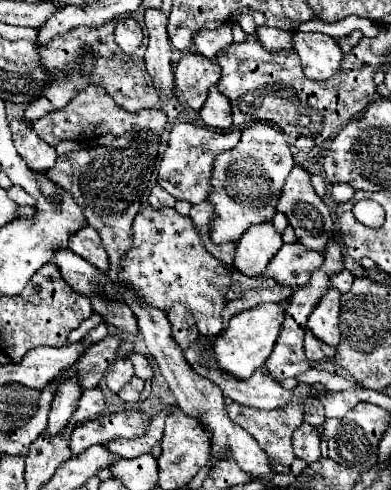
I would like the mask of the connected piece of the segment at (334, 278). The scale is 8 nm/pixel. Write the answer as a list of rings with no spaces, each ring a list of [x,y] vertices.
[[[346,268],[340,270],[340,272],[332,272],[332,274],[330,274],[330,282],[332,282],[334,288],[338,288],[340,292],[348,292],[350,286],[352,286],[352,280],[354,280],[354,276],[352,276]]]

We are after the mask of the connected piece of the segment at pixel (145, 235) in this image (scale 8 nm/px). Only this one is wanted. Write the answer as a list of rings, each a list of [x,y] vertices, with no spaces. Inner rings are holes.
[[[144,208],[134,218],[132,246],[120,262],[118,276],[134,286],[134,290],[154,308],[164,312],[174,304],[190,308],[198,332],[206,338],[216,338],[222,330],[222,310],[226,306],[226,292],[232,284],[232,264],[214,258],[202,244],[202,236],[190,216],[178,214],[174,208]]]

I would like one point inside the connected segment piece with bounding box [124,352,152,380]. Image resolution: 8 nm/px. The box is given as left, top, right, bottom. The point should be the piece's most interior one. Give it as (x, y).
(142, 368)

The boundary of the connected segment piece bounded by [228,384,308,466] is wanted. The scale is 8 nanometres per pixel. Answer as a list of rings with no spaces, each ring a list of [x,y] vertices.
[[[298,384],[294,388],[294,400],[290,404],[286,404],[286,408],[276,408],[276,410],[270,410],[270,412],[262,412],[262,410],[248,408],[248,406],[242,406],[242,404],[234,402],[234,404],[228,406],[228,416],[236,424],[242,424],[242,428],[246,428],[250,434],[254,434],[258,444],[262,444],[262,448],[266,448],[266,454],[270,454],[270,458],[290,466],[294,462],[294,452],[292,452],[290,436],[304,422],[304,414],[298,408],[298,396],[308,396],[308,384]]]

